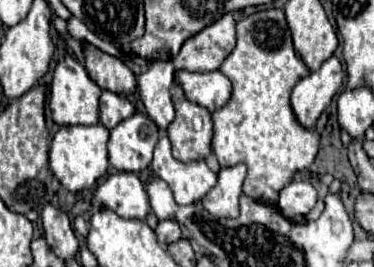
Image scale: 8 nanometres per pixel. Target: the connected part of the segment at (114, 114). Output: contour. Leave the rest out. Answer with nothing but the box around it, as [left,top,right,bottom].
[101,90,135,130]

